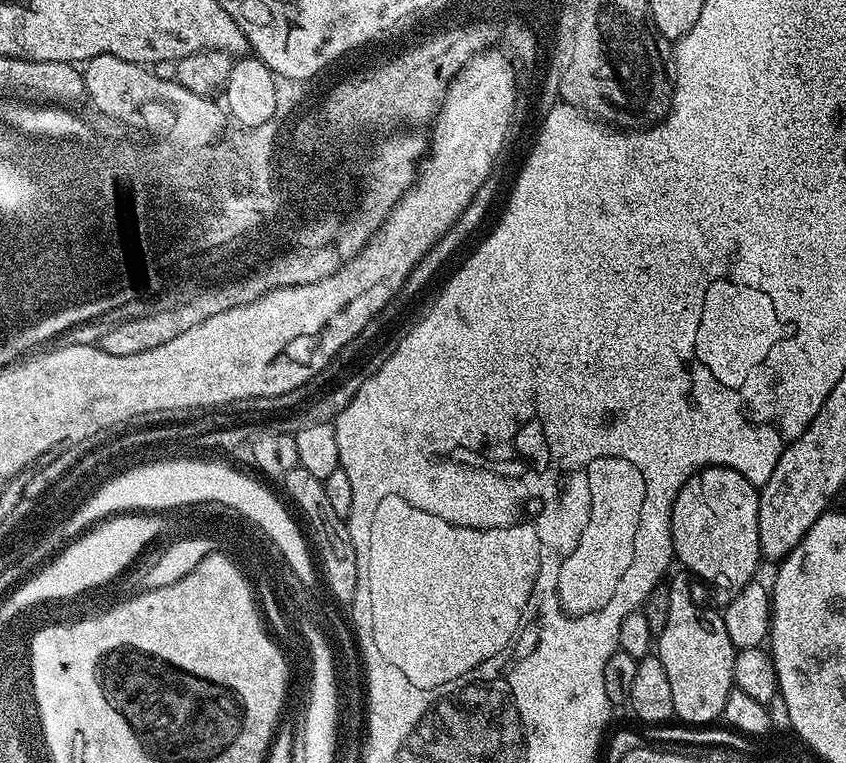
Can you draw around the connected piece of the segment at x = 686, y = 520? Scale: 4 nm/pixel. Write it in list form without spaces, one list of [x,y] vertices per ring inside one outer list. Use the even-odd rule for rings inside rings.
[[[703,468],[696,472],[678,490],[678,498],[672,507],[670,535],[675,559],[689,568],[693,577],[701,576],[708,584],[721,588],[727,594],[735,594],[753,583],[756,567],[762,561],[758,538],[758,506],[760,494],[757,485],[751,484],[738,470],[733,468]]]

